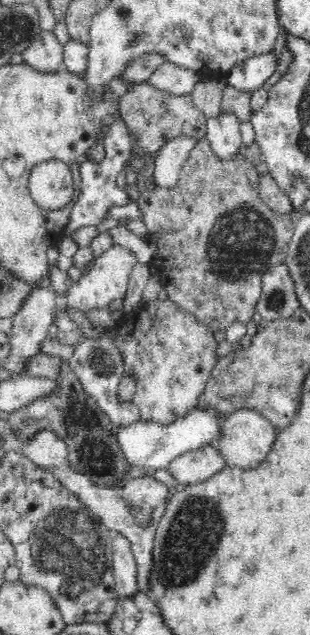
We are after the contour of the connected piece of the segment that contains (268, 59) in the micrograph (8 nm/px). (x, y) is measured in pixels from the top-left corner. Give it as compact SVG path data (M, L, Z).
M277 52L256 55L233 66L224 76L227 83L242 91L252 93L276 72L278 66Z

